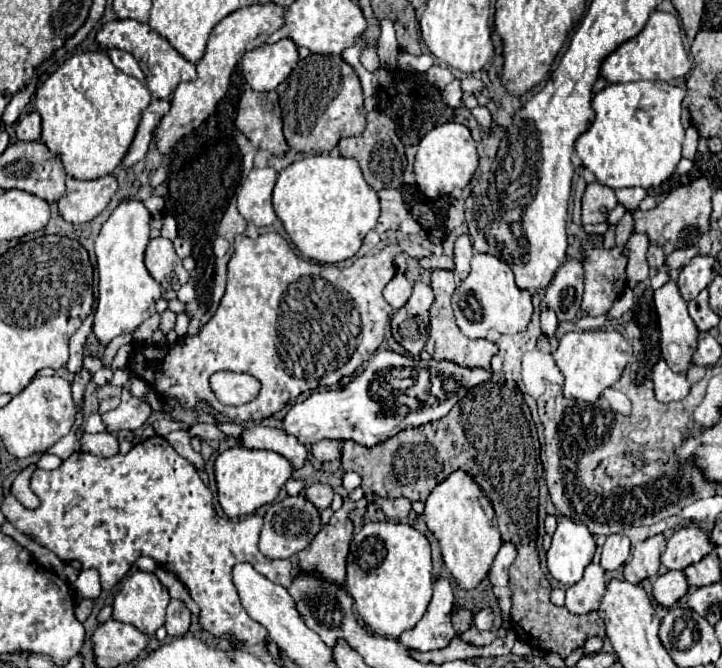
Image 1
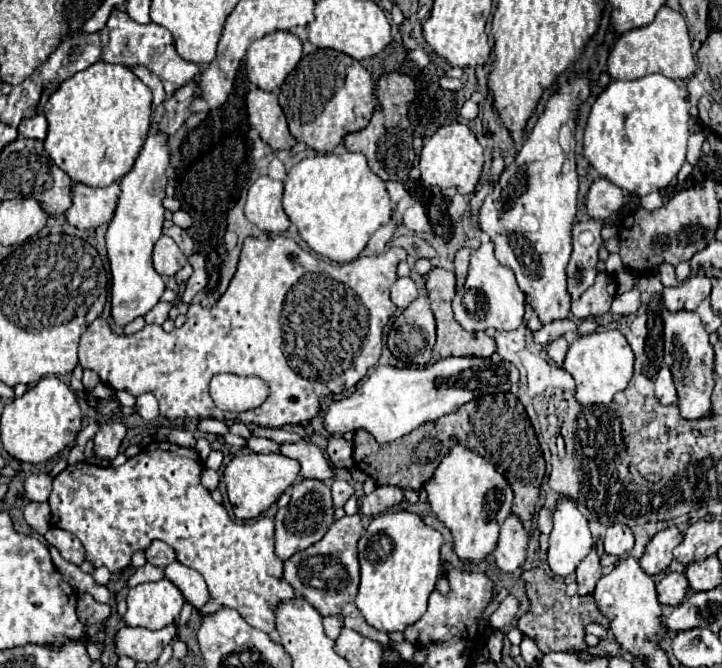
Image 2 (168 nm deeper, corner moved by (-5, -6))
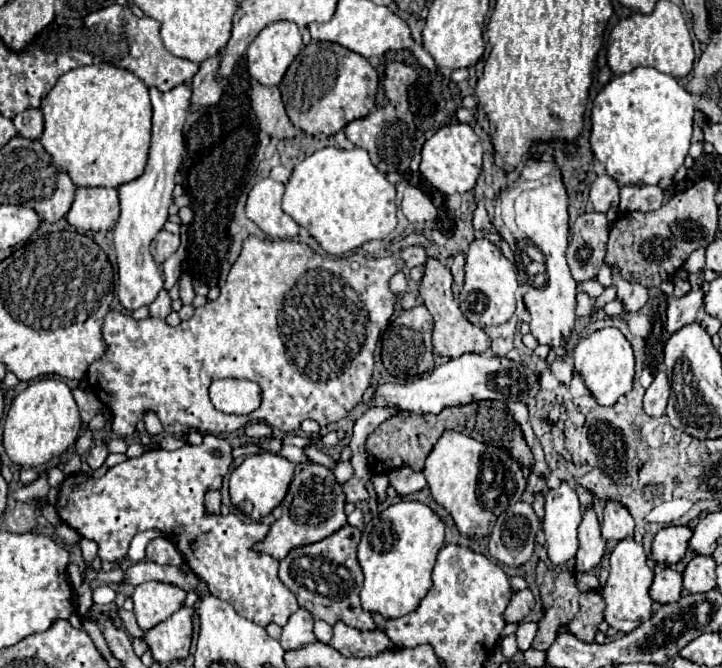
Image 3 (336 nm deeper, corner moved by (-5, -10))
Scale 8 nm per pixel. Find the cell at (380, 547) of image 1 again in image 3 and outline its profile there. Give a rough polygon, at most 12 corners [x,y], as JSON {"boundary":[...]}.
{"boundary":[[400,501],[358,545],[362,609],[398,619],[432,587],[444,523]]}

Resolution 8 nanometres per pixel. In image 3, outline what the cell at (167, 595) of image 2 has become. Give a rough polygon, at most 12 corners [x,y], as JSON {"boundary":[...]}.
{"boundary":[[168,583],[136,587],[134,615],[148,631],[184,607],[186,593]]}

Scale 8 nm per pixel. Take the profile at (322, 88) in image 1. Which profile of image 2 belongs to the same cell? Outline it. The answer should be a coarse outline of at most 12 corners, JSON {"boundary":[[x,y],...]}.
{"boundary":[[334,49],[304,55],[280,87],[290,131],[330,153],[368,125],[374,83]]}

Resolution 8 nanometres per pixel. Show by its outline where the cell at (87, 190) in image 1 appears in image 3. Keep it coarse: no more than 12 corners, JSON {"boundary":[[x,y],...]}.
{"boundary":[[78,187],[66,221],[108,231],[120,215],[118,191]]}

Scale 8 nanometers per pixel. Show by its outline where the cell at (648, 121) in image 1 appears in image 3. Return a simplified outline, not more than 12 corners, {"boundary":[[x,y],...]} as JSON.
{"boundary":[[652,67],[594,99],[590,147],[620,185],[672,179],[700,96]]}

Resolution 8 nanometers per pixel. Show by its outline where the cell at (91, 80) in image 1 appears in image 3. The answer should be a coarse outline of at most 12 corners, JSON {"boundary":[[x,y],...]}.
{"boundary":[[64,73],[40,143],[76,187],[120,187],[150,147],[148,87]]}

